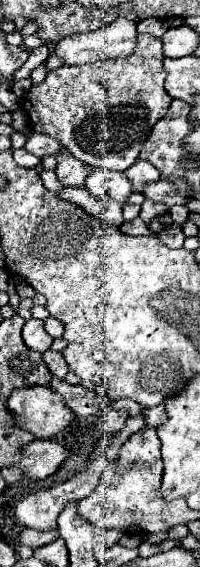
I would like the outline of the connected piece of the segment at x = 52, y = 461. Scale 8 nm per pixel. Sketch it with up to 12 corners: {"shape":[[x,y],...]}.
{"shape":[[34,440],[22,450],[28,478],[56,474],[70,450],[60,442]]}

